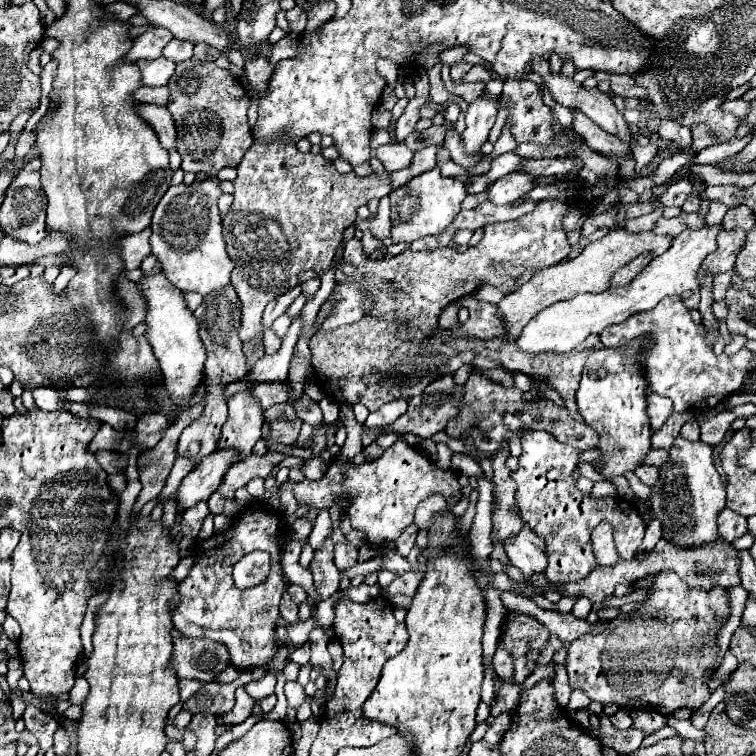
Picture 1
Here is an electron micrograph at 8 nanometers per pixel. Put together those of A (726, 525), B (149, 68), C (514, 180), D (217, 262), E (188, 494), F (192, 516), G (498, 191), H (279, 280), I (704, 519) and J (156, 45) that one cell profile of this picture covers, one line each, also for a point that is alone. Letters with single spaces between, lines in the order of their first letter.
A
B
C G
D
E
F
H
I
J

